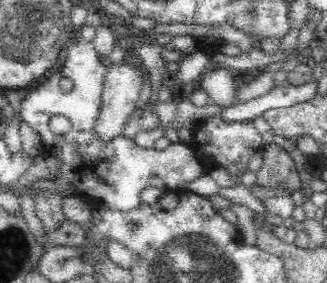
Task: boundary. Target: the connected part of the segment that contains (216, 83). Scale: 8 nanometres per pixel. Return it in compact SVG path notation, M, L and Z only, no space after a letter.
M228 68L207 69L196 84L203 87L211 103L227 107L233 103L238 91L238 83L233 71Z

